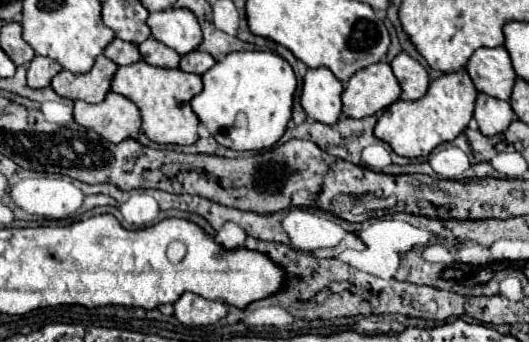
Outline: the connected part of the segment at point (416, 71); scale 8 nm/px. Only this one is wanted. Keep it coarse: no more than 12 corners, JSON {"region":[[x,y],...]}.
{"region":[[400,53],[390,67],[402,101],[426,95],[430,77],[418,61]]}

